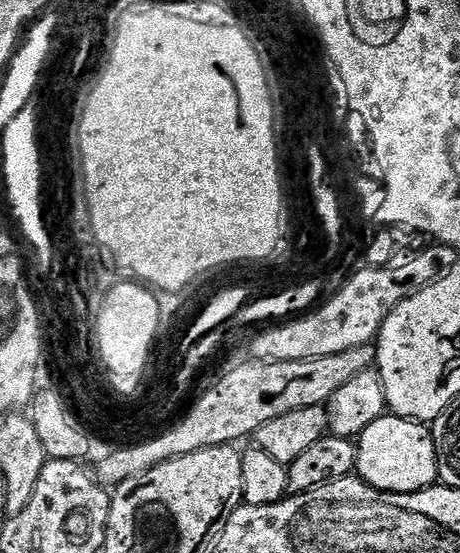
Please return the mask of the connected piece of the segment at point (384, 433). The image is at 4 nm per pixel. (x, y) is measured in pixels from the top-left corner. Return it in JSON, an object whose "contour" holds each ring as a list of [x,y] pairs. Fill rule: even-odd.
{"contour":[[[390,412],[384,413],[382,418],[373,420],[365,432],[361,432],[357,439],[359,455],[355,469],[358,477],[368,482],[373,488],[385,491],[386,494],[412,494],[418,490],[426,490],[428,486],[436,485],[439,476],[439,461],[435,447],[435,435],[424,423],[415,422],[412,418],[398,418]]]}

